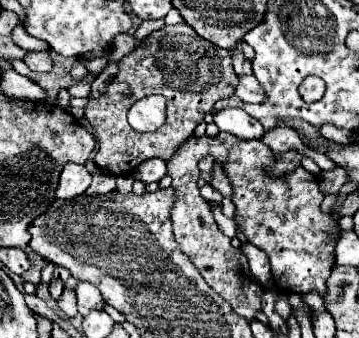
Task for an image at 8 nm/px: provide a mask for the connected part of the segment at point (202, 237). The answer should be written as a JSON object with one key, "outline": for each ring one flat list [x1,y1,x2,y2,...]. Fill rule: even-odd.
{"outline":[[221,132,217,138,195,138,191,136,179,150,177,154,169,160,167,164,167,174,173,178,171,188,175,190,175,202,173,202,173,210,171,210,171,224,173,224,173,234,177,244,181,246,181,250,189,256,189,260,193,262,193,266,201,272,201,276,205,278,205,282,221,296,225,298,233,310,237,314,241,314,243,318,247,318,247,322,257,320,257,312,261,312,261,296,263,296,263,286,259,284,259,280,251,274,249,264,247,264,247,256,239,250,231,246,231,240,219,230,213,212,209,208,209,204,201,198,200,189,197,188,197,178,199,178,199,160,207,154,211,154,217,162,223,164,229,148,237,142,237,138,233,138,231,134]]}

